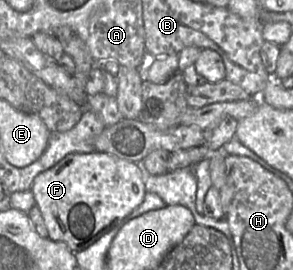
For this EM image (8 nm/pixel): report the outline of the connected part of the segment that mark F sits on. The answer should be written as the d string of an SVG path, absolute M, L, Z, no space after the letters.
M92 151L69 153L39 173L30 190L43 214L49 238L65 242L74 253L88 248L143 202L145 172L142 162Z

